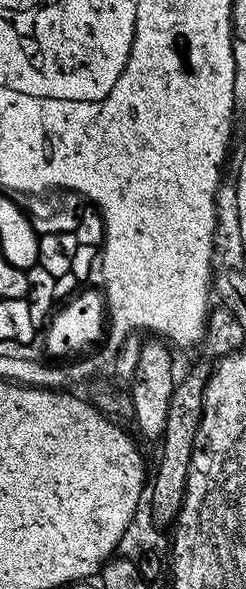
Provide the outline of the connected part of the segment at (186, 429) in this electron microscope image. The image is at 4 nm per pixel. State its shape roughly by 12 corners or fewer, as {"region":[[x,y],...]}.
{"region":[[209,370],[173,388],[150,483],[159,529],[180,514]]}

